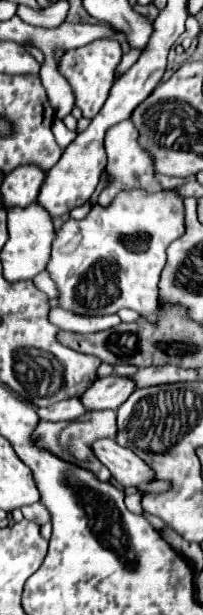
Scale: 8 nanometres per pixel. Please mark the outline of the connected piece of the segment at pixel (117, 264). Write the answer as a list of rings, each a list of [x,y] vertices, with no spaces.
[[[173,191],[119,193],[113,205],[95,205],[85,219],[67,219],[53,241],[47,273],[57,285],[59,307],[77,315],[111,315],[127,307],[157,321],[157,283],[165,249],[185,233],[183,199]]]

